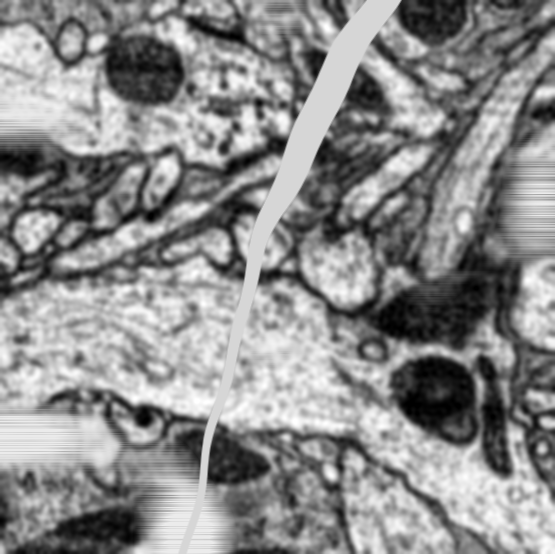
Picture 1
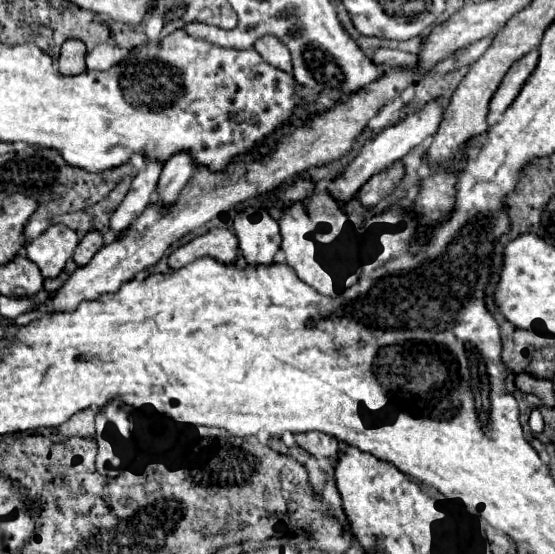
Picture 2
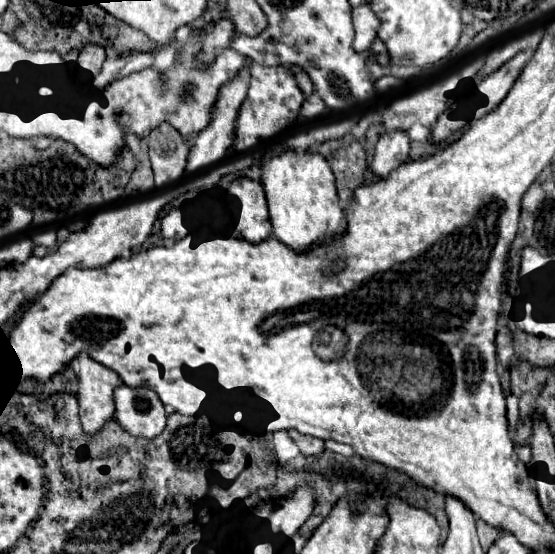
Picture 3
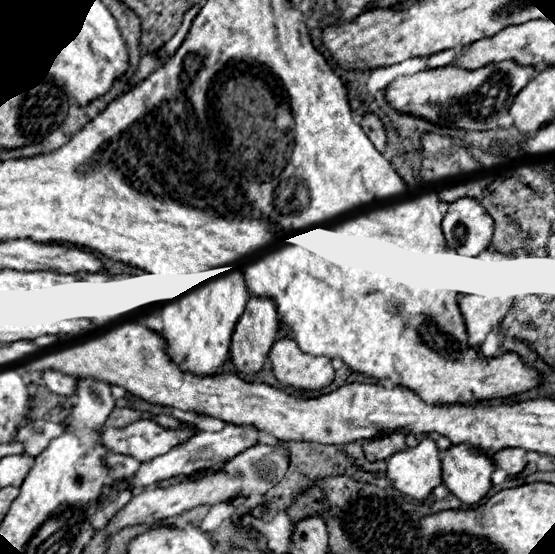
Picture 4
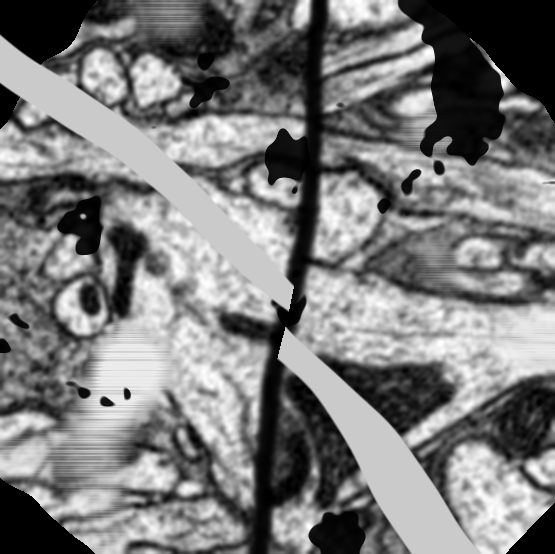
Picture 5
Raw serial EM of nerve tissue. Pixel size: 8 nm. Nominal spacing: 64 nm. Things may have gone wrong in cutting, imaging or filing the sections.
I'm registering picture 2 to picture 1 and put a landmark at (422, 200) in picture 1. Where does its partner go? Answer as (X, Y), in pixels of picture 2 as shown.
(402, 187)

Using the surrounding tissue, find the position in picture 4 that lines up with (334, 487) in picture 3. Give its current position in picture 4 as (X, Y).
(382, 76)

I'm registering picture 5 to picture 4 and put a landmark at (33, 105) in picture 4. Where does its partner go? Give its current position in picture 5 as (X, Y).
(530, 425)

